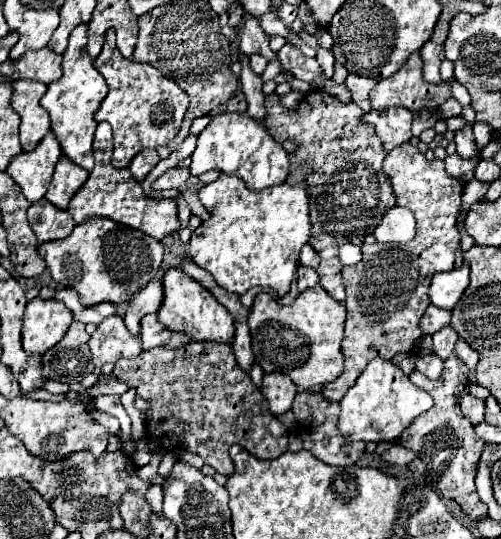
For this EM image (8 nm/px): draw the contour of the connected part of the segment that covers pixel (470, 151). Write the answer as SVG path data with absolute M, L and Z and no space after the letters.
M465 126L463 130L455 132L455 144L457 144L457 154L461 158L479 158L481 160L481 152L475 146L475 138L471 132L471 126Z

